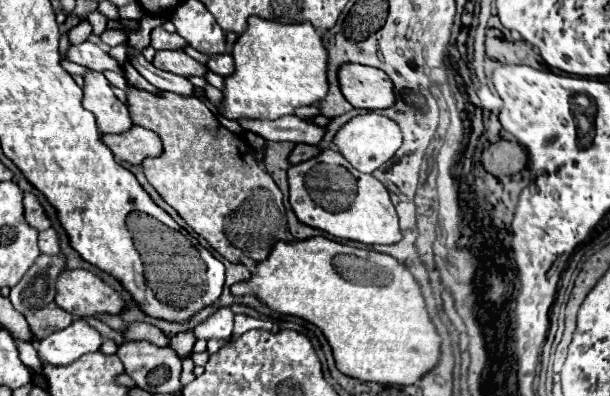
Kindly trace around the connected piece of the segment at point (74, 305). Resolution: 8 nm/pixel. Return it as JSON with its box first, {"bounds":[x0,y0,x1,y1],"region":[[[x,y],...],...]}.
{"bounds":[54,270,122,316],"region":[[[68,270],[56,278],[54,302],[72,316],[96,316],[100,312],[120,314],[122,298],[108,284],[88,270]]]}

